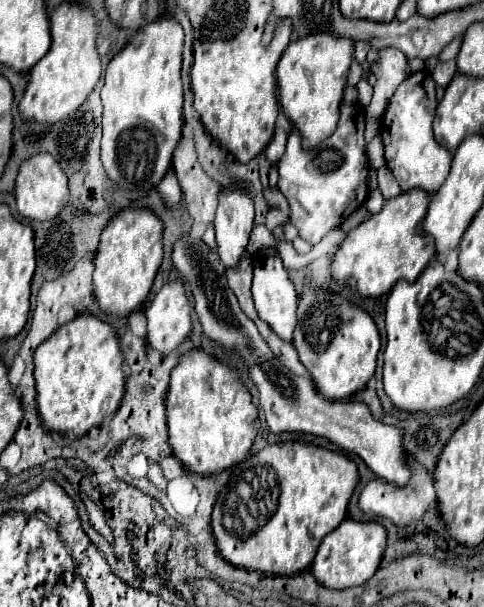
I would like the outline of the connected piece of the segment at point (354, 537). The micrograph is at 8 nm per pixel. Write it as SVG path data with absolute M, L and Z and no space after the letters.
M345 518L333 532L329 532L311 564L311 572L321 582L321 586L331 590L345 590L351 586L365 584L375 570L379 568L383 550L385 550L387 532L377 522L355 522L351 518Z

